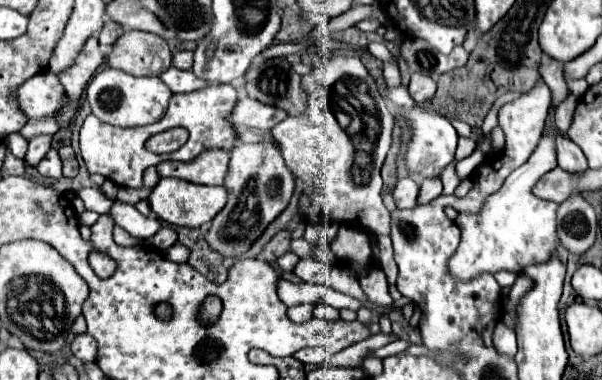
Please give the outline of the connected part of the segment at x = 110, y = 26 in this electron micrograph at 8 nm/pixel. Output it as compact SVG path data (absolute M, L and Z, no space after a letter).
M106 21L104 27L102 27L102 31L100 31L100 35L98 35L100 45L112 45L122 33L124 33L122 31L122 25L118 25L114 21Z

